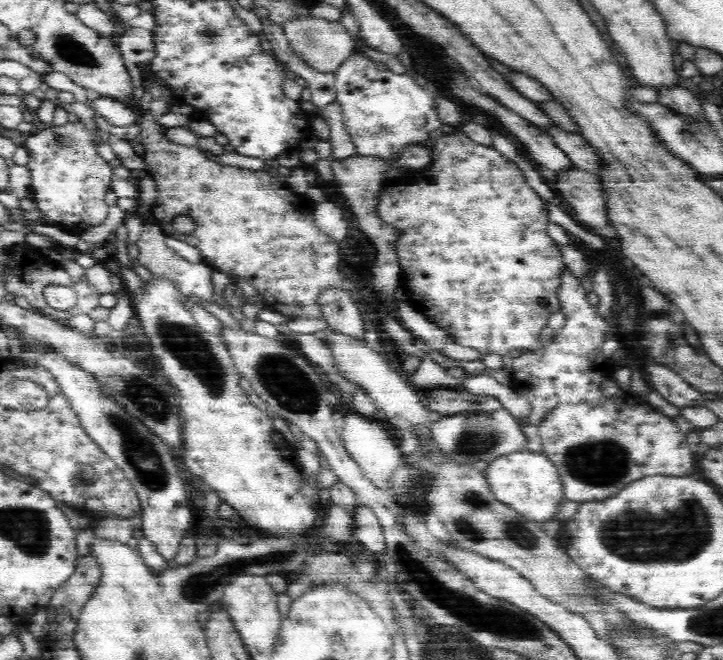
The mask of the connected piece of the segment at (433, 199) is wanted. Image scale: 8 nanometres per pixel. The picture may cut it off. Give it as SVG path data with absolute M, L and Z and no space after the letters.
M461 131L450 135L443 134L432 141L434 143L431 147L432 160L428 166L421 168L419 175L412 176L409 183L382 188L379 192L380 196L378 196L378 206L376 206L376 215L400 233L398 242L396 242L396 254L400 263L400 279L404 281L404 285L407 285L408 289L412 290L412 308L418 310L420 314L424 314L428 320L434 320L436 326L444 328L454 338L456 344L470 346L484 355L506 356L512 350L537 350L541 344L540 332L548 326L548 318L554 312L562 310L560 299L558 299L558 288L561 286L564 259L560 253L561 246L554 242L547 232L549 219L546 202L528 184L522 169L514 161L498 152L498 149L483 146L466 137Z

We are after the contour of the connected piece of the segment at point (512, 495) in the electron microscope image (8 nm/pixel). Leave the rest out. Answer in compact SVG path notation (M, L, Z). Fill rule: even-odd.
M526 449L510 452L498 456L483 468L486 470L485 478L492 489L492 494L504 505L512 507L538 524L559 518L560 504L564 501L564 487L561 486L556 465L542 452Z

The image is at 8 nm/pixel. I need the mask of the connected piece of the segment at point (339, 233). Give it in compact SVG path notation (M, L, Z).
M329 201L316 204L314 224L322 232L326 232L326 235L332 236L332 239L338 244L347 238L348 229L351 228L351 225L344 218L344 212L336 204Z

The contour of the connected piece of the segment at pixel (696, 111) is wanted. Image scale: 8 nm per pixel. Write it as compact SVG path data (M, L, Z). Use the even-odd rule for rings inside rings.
M679 84L664 92L658 92L657 102L684 118L702 120L705 116L702 103L696 99L696 91L680 87Z

